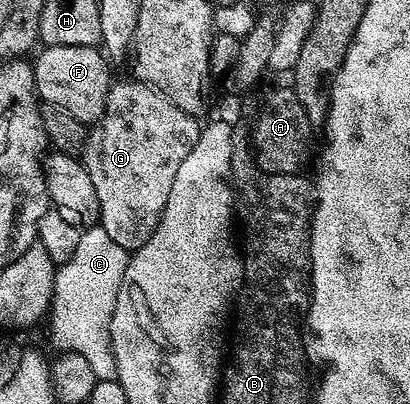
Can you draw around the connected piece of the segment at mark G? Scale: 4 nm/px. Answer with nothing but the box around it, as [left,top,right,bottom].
[82,81,201,252]

